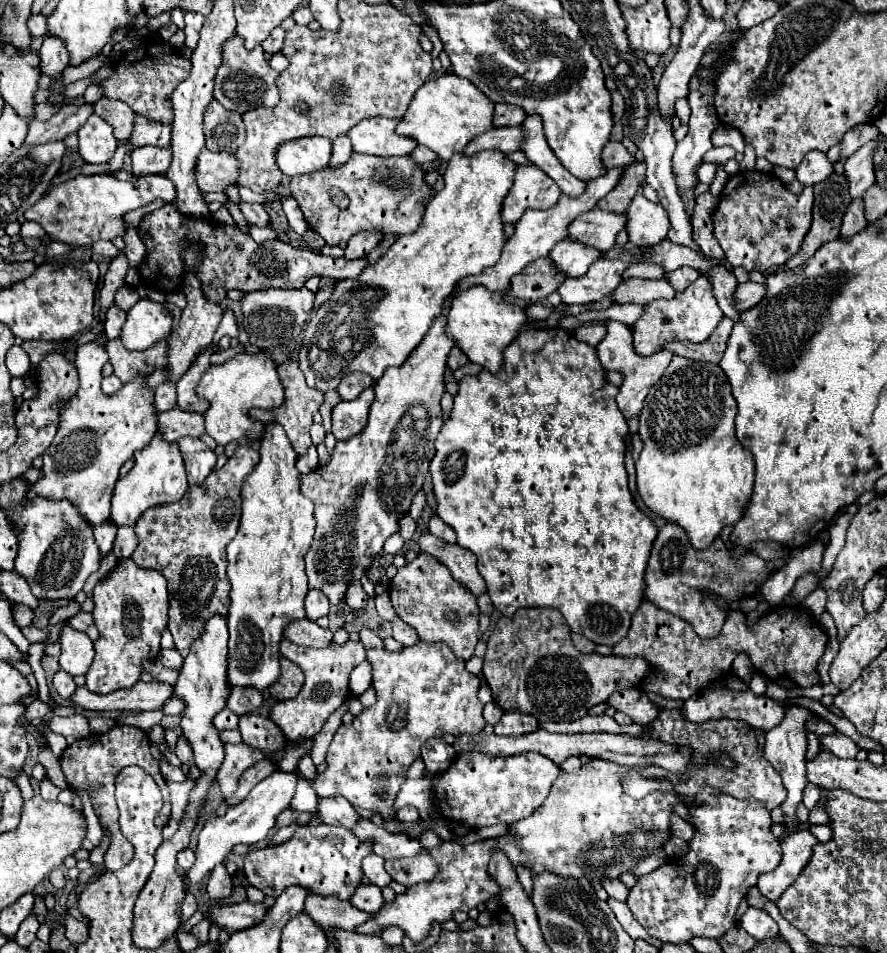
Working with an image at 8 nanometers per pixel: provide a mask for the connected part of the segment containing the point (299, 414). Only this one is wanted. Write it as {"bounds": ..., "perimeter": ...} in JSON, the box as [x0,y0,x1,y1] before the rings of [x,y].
{"bounds":[249,361,323,457],"perimeter":[[[287,361],[287,363],[279,365],[279,377],[281,377],[283,387],[287,389],[287,401],[283,403],[283,407],[275,409],[275,411],[249,409],[249,417],[255,419],[255,421],[259,421],[259,423],[263,423],[263,427],[265,427],[267,423],[279,423],[279,425],[285,429],[285,433],[287,433],[287,437],[289,437],[289,441],[291,441],[291,445],[293,445],[297,457],[301,457],[301,455],[305,455],[307,449],[311,447],[311,437],[309,437],[309,429],[311,429],[311,425],[313,425],[311,415],[321,407],[321,403],[323,403],[323,393],[317,391],[317,389],[313,389],[313,387],[309,387],[309,385],[305,383],[305,375],[299,371],[299,367],[297,367],[295,361]]]}

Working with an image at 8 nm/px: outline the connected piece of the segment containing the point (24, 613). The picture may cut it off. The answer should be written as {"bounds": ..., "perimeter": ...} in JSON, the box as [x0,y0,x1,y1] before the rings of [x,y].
{"bounds":[13,605,33,627],"perimeter":[[[15,605],[13,607],[13,619],[19,627],[25,627],[25,625],[31,625],[31,619],[33,619],[33,611],[29,607],[23,607],[23,605]]]}

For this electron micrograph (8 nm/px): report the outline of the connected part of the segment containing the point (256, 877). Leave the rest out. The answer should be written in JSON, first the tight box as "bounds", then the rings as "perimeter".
{"bounds":[245,827,373,901],"perimeter":[[[311,827],[295,831],[295,835],[275,847],[263,847],[249,851],[245,855],[245,877],[267,897],[277,897],[285,887],[299,885],[313,895],[339,897],[349,901],[355,889],[361,885],[363,871],[361,861],[365,855],[373,853],[371,841],[359,841],[351,831],[339,827]]]}

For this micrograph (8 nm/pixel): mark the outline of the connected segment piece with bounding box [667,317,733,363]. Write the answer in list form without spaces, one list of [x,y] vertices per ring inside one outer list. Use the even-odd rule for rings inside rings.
[[[723,317],[707,341],[703,341],[703,343],[669,343],[667,349],[677,355],[683,355],[687,359],[693,359],[693,361],[719,363],[721,355],[725,351],[725,343],[731,335],[731,327],[733,327],[733,321],[729,317]]]

